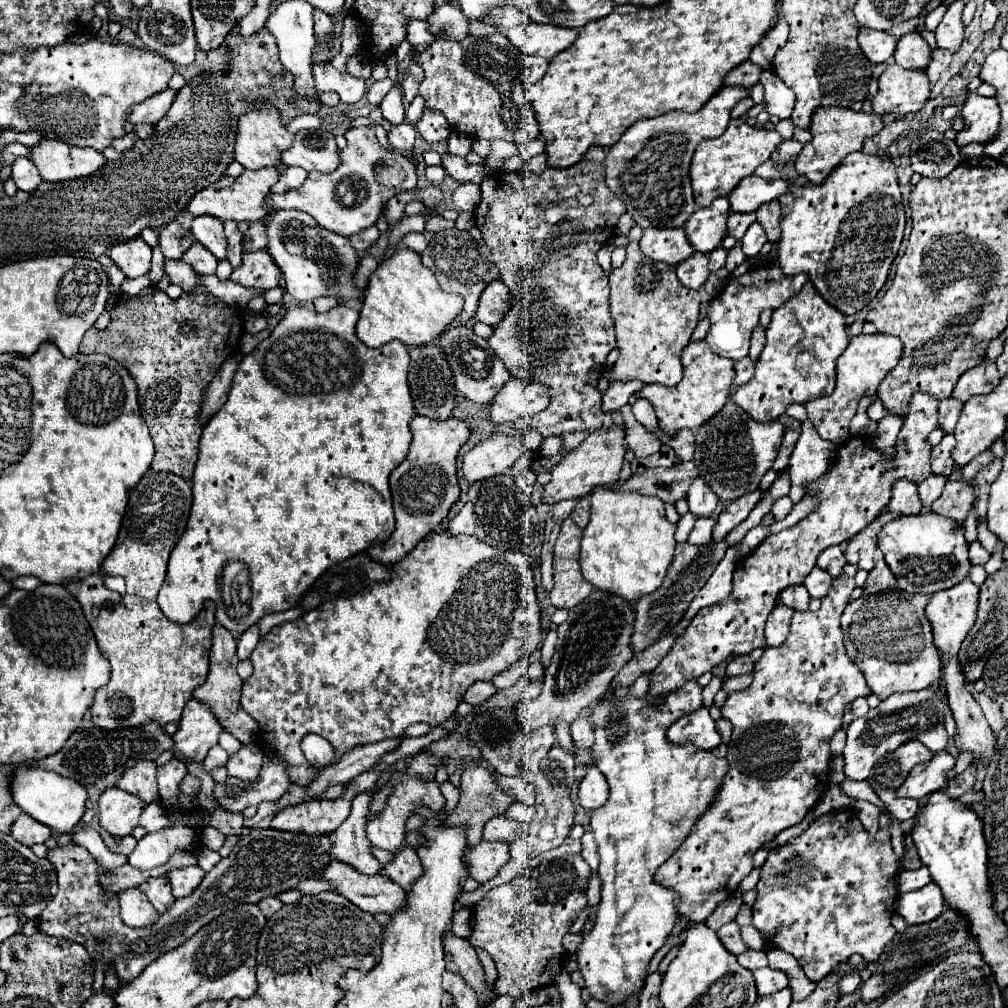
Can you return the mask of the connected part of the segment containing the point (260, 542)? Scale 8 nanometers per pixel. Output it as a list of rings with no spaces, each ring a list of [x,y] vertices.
[[[339,304],[329,312],[315,312],[303,306],[289,308],[281,322],[275,326],[269,338],[257,344],[257,348],[247,354],[239,364],[239,374],[233,378],[233,386],[229,390],[227,402],[207,420],[203,426],[203,434],[199,440],[199,454],[197,464],[193,470],[193,506],[187,520],[187,528],[169,556],[167,578],[159,590],[157,602],[163,614],[179,624],[191,622],[197,612],[201,610],[205,600],[215,600],[217,604],[217,622],[231,632],[245,632],[253,626],[259,618],[271,612],[283,612],[295,606],[301,594],[335,562],[341,558],[349,558],[367,550],[369,546],[385,540],[391,536],[395,528],[393,508],[391,508],[391,492],[389,492],[389,474],[397,468],[409,450],[411,432],[409,420],[415,416],[413,400],[409,394],[407,384],[407,370],[409,370],[409,350],[401,346],[401,342],[389,342],[389,346],[381,346],[381,350],[369,350],[357,336],[357,310]]]

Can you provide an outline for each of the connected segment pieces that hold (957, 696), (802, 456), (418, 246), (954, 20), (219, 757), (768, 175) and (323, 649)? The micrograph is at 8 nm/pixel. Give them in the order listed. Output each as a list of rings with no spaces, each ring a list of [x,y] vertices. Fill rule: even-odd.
[[[957,656],[949,658],[949,662],[945,662],[943,666],[943,680],[945,680],[945,688],[949,694],[949,706],[953,712],[953,718],[957,722],[957,736],[955,736],[955,744],[959,750],[969,750],[973,752],[973,758],[977,756],[985,756],[985,760],[991,758],[993,754],[993,746],[995,746],[995,734],[989,728],[979,704],[975,702],[975,698],[969,694],[967,690],[967,682],[965,682],[965,674],[961,674],[961,666],[957,666]]]
[[[805,420],[801,424],[801,436],[791,454],[793,462],[789,462],[789,468],[787,468],[787,472],[791,476],[789,498],[793,502],[799,502],[803,498],[805,484],[819,478],[819,474],[823,474],[827,470],[833,454],[835,454],[835,444],[825,442],[817,434],[815,426],[809,420]]]
[[[409,232],[409,234],[405,234],[405,236],[403,236],[403,244],[405,244],[407,248],[415,250],[417,254],[421,254],[421,252],[427,248],[427,242],[425,242],[425,238],[423,238],[421,232]]]
[[[963,2],[947,4],[947,12],[935,30],[939,48],[945,48],[949,52],[955,52],[959,48],[959,44],[963,40],[963,22],[961,22],[963,6],[965,6]]]
[[[211,750],[209,754],[207,754],[207,758],[205,758],[205,762],[201,764],[203,766],[203,770],[207,772],[207,774],[213,774],[217,768],[221,768],[221,766],[225,766],[227,764],[227,758],[229,758],[229,754],[225,752],[225,750]]]
[[[771,159],[758,166],[754,174],[764,179],[775,179],[782,177],[781,172],[773,166]]]
[[[441,532],[441,534],[431,534],[425,540],[421,540],[403,560],[399,560],[397,564],[393,564],[389,568],[389,580],[387,582],[373,582],[365,592],[357,592],[349,598],[339,598],[333,602],[325,602],[313,610],[309,610],[307,614],[303,614],[299,620],[295,622],[285,622],[281,626],[271,628],[271,632],[257,644],[257,648],[251,654],[251,662],[253,662],[253,674],[251,678],[243,684],[243,694],[241,694],[241,704],[243,708],[249,712],[249,716],[259,724],[259,730],[263,734],[259,734],[261,742],[269,742],[273,744],[273,752],[285,760],[289,764],[289,774],[293,778],[293,782],[297,786],[305,786],[311,782],[311,778],[317,774],[317,768],[313,768],[301,748],[299,742],[305,734],[315,732],[321,734],[323,738],[327,738],[335,752],[337,758],[335,762],[341,758],[343,752],[351,750],[353,746],[359,744],[369,744],[369,742],[379,742],[385,738],[401,738],[403,732],[417,722],[429,722],[429,724],[441,724],[445,722],[457,708],[461,694],[477,680],[491,680],[495,674],[507,670],[511,664],[515,664],[521,656],[531,654],[539,640],[541,640],[541,626],[539,626],[539,604],[537,604],[537,596],[535,596],[535,582],[533,582],[533,570],[529,566],[529,560],[523,552],[515,552],[515,550],[497,550],[495,546],[489,546],[487,542],[481,542],[479,538],[473,536],[465,536],[465,534],[449,534],[449,532]]]

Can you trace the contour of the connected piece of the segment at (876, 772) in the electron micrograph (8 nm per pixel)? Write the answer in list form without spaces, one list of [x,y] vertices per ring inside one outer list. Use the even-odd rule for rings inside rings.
[[[907,742],[899,746],[897,750],[889,752],[885,762],[873,768],[873,776],[867,778],[867,782],[877,790],[881,788],[899,788],[911,768],[915,764],[927,762],[933,756],[929,748],[925,748],[921,742]]]

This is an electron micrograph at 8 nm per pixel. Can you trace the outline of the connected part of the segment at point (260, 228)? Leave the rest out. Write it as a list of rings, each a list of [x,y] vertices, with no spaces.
[[[255,222],[249,228],[249,236],[243,238],[243,246],[247,246],[249,250],[259,250],[267,246],[267,238],[265,238],[265,224],[263,222]]]

